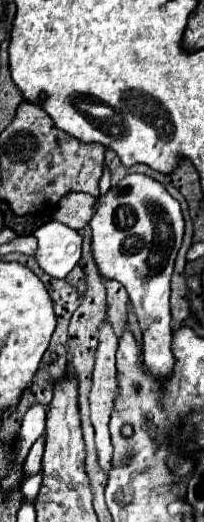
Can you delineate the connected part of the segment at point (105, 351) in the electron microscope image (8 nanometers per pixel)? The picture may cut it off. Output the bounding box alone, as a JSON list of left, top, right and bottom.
[90,321,118,473]

